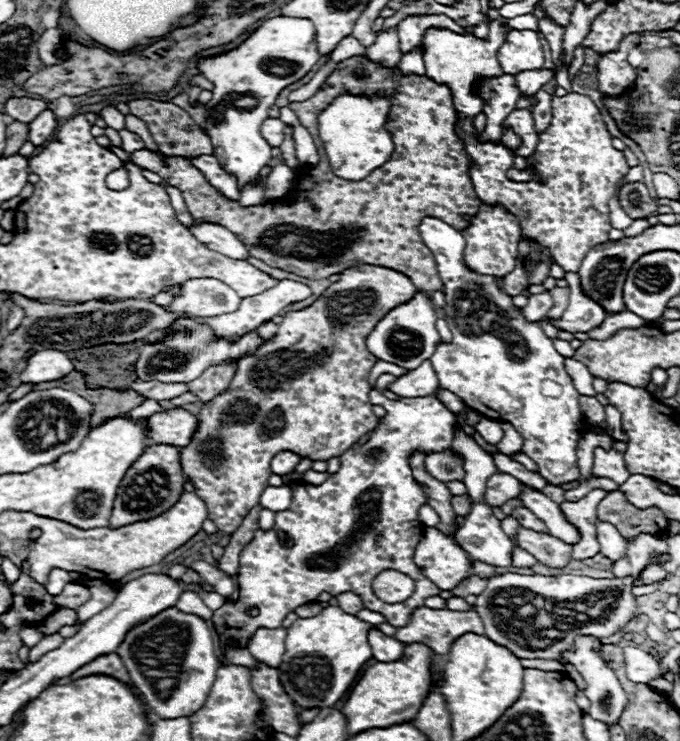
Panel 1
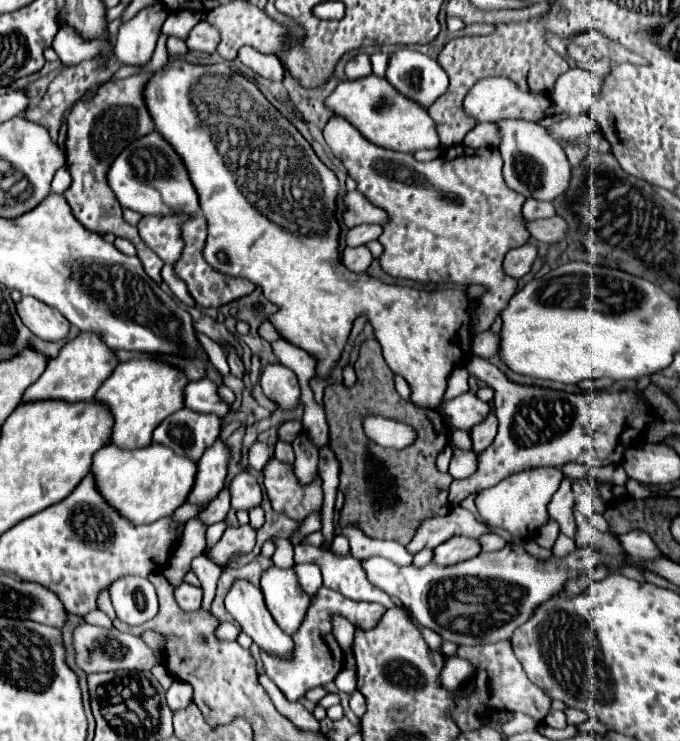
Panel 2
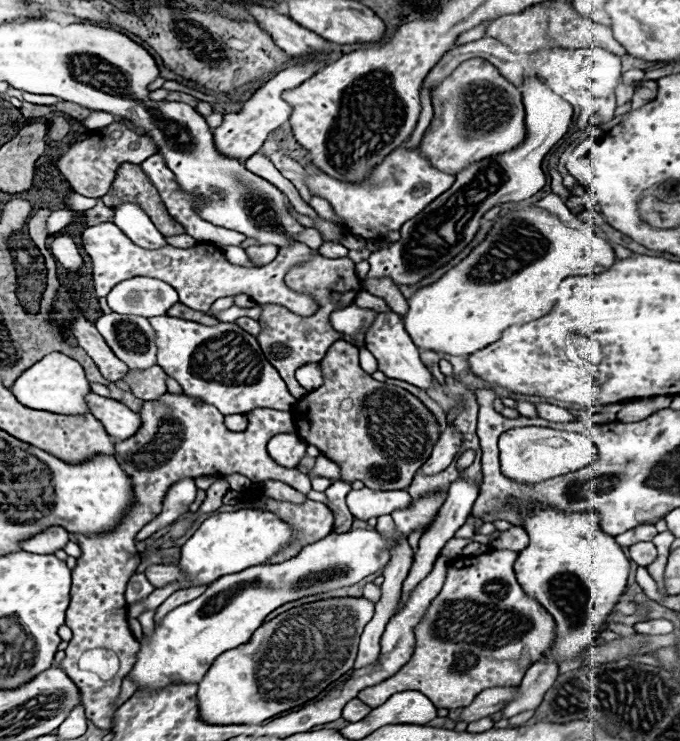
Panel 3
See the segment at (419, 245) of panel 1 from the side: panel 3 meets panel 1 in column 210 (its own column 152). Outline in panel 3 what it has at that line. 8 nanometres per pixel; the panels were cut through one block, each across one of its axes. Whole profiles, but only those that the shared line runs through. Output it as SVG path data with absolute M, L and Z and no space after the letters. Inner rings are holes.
M124 162L116 178L112 182L110 192L104 196L104 204L108 208L116 208L118 204L124 204L126 200L138 204L150 220L154 220L154 226L164 234L164 236L176 236L176 234L186 234L182 224L178 224L164 208L156 188L148 182L144 172L140 170L138 164L128 164Z

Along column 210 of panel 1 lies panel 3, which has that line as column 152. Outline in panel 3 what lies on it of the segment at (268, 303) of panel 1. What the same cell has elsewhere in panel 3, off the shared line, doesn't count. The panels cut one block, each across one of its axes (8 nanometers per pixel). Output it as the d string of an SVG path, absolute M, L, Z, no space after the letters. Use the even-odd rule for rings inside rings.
M172 316L148 318L156 332L158 364L168 376L178 380L184 394L216 406L226 414L246 414L254 408L290 410L296 398L290 396L276 368L266 360L254 336L232 322L204 326Z

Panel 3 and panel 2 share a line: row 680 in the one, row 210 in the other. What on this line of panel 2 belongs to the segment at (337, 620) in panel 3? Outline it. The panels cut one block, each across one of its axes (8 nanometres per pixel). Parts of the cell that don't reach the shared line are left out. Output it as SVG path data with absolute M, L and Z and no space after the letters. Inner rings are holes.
M168 60L168 64L160 70L154 72L150 76L150 80L144 86L144 104L154 120L154 130L174 148L174 152L182 158L190 182L198 194L200 200L200 212L206 218L206 222L210 224L208 230L208 240L206 240L206 262L212 268L218 268L218 272L228 272L228 276L242 276L242 278L250 278L256 286L260 286L264 290L264 296L274 302L278 306L278 312L270 316L270 322L274 324L274 328L292 344L304 348L306 352L310 352L312 356L318 358L318 368L316 372L320 377L326 378L333 370L343 353L347 343L346 338L350 334L352 322L356 316L364 314L372 328L374 328L374 336L378 338L382 352L386 354L386 362L392 368L392 372L400 374L408 386L410 386L410 402L416 404L418 408L438 408L438 404L442 404L444 400L444 392L446 392L446 378L448 374L456 368L462 366L464 362L470 360L470 308L472 308L472 300L466 296L464 290L414 290L408 286L390 286L390 284L382 284L376 278L370 278L366 274L354 274L348 268L344 268L344 264L338 260L338 232L340 226L334 218L334 210L336 210L336 196L338 196L338 178L336 174L326 168L318 156L314 154L314 150L310 148L310 144L302 138L302 134L294 128L294 124L284 118L266 98L264 94L256 88L254 82L250 82L248 78L244 78L242 74L234 72L230 66L226 66L226 62L218 62L218 64L190 64L186 60ZM218 252L226 254L226 262L218 260Z

